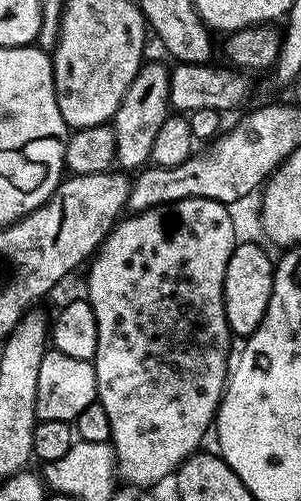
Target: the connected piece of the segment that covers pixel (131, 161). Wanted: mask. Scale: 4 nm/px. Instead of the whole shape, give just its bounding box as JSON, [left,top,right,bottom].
[111,65,170,171]

